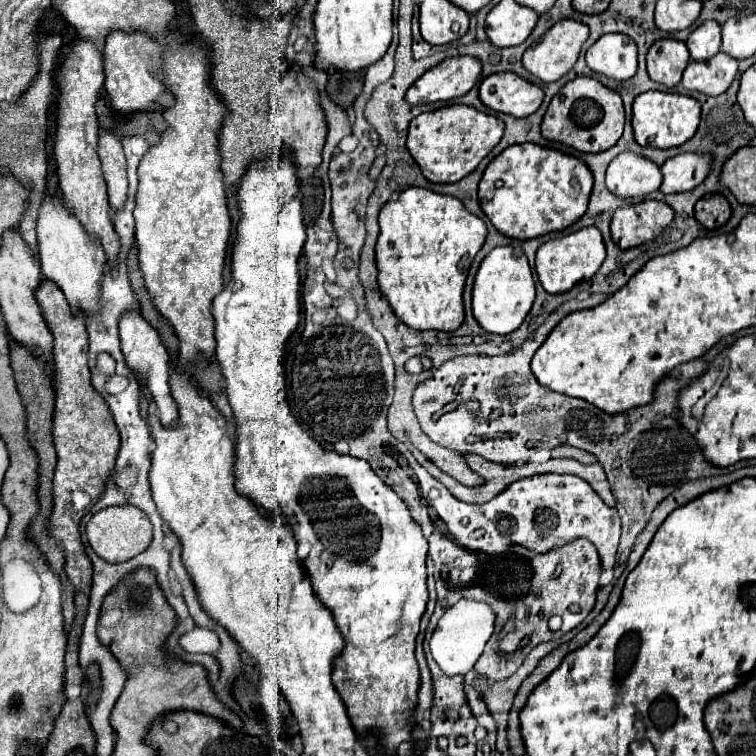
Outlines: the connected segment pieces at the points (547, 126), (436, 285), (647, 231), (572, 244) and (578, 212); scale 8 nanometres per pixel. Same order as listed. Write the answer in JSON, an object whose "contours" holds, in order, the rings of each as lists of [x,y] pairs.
{"contours":[[[[582,76],[568,82],[552,98],[540,124],[540,132],[546,140],[562,142],[584,154],[598,154],[612,148],[622,136],[622,128],[624,128],[622,98],[610,88],[602,86],[598,80]]],[[[406,188],[396,200],[388,200],[378,216],[380,236],[376,242],[376,268],[378,286],[388,300],[392,312],[414,330],[440,330],[454,332],[464,320],[462,290],[468,268],[486,240],[486,224],[470,214],[460,200],[436,194],[426,188]]],[[[646,200],[640,204],[624,206],[616,210],[610,230],[612,240],[622,248],[636,248],[654,238],[660,238],[674,222],[674,210],[658,200]]],[[[588,226],[574,234],[542,244],[536,252],[536,272],[538,272],[540,284],[548,294],[562,294],[572,290],[578,282],[592,278],[602,266],[604,258],[606,258],[606,248],[602,242],[602,234],[600,230],[596,230],[596,226]]],[[[516,144],[496,156],[484,170],[478,198],[484,214],[500,234],[530,240],[558,232],[582,218],[592,190],[592,174],[584,162],[536,144]]]]}

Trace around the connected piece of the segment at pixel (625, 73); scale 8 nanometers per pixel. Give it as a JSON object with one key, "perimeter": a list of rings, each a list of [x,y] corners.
{"perimeter":[[[604,34],[588,48],[586,64],[592,72],[612,80],[630,80],[638,70],[636,44],[624,34]]]}

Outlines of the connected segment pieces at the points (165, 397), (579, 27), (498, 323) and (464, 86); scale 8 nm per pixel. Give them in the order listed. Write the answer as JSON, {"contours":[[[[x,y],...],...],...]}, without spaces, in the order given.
{"contours":[[[[126,310],[120,316],[118,328],[120,328],[120,344],[122,344],[122,352],[124,352],[126,364],[140,376],[140,380],[152,392],[152,400],[154,400],[154,404],[158,404],[158,412],[160,412],[162,424],[164,426],[172,426],[172,422],[176,422],[178,416],[176,416],[176,404],[174,404],[174,400],[170,396],[170,386],[168,386],[170,358],[168,358],[168,352],[166,352],[164,344],[160,342],[158,332],[144,320],[140,310]]],[[[560,20],[556,22],[536,44],[532,44],[524,56],[522,56],[522,64],[524,68],[534,74],[536,78],[540,78],[542,82],[556,82],[560,80],[566,72],[572,70],[574,62],[578,60],[578,54],[580,54],[580,48],[582,44],[586,42],[588,38],[588,26],[584,26],[582,22],[576,22],[576,20]]],[[[494,248],[480,264],[474,280],[472,294],[472,314],[476,322],[490,334],[510,334],[514,332],[534,302],[534,278],[528,260],[520,248]]],[[[472,56],[446,58],[424,76],[420,76],[408,90],[406,102],[410,106],[452,100],[464,96],[480,76],[480,62]]]]}

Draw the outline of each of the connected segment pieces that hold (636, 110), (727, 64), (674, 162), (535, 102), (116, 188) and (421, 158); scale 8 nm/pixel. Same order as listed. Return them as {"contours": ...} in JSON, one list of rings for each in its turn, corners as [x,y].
{"contours":[[[[650,90],[636,96],[632,104],[632,128],[634,138],[640,146],[652,146],[662,150],[682,146],[696,134],[698,122],[700,122],[700,102],[696,102],[690,96]]],[[[720,52],[708,62],[688,62],[682,76],[682,86],[706,96],[724,94],[724,90],[728,90],[728,86],[736,78],[736,70],[738,62]]],[[[678,154],[662,164],[662,194],[688,192],[698,186],[710,170],[710,160],[704,154]]],[[[502,72],[484,78],[478,96],[482,104],[494,112],[526,118],[540,108],[544,92],[516,74]]],[[[102,132],[98,138],[98,156],[102,162],[102,172],[108,184],[108,200],[116,210],[126,202],[128,180],[126,180],[126,158],[120,140],[112,132]]],[[[454,104],[416,116],[410,122],[406,146],[426,180],[434,184],[454,184],[468,176],[488,156],[488,152],[502,140],[502,134],[504,122],[496,116],[464,104]]]]}

